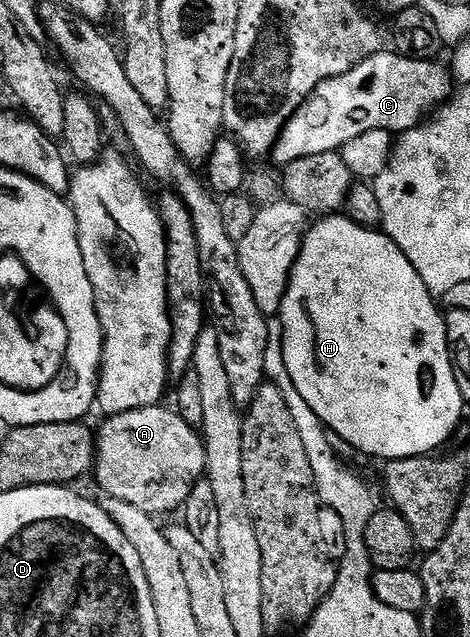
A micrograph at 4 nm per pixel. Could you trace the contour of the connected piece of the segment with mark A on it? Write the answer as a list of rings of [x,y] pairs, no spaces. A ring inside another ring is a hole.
[[[165,404],[115,414],[104,421],[101,431],[95,434],[95,475],[104,493],[115,500],[127,500],[127,504],[135,504],[135,508],[154,516],[180,511],[187,496],[191,496],[191,488],[205,478],[205,444],[200,433]]]

